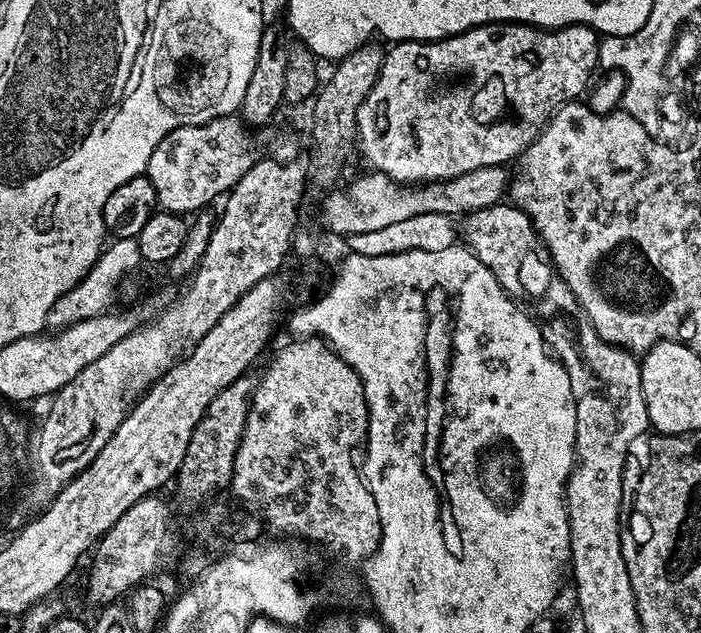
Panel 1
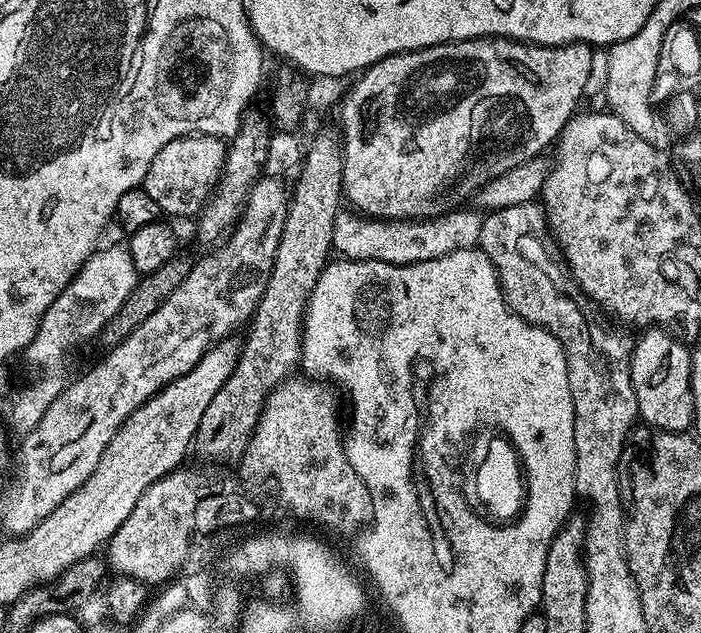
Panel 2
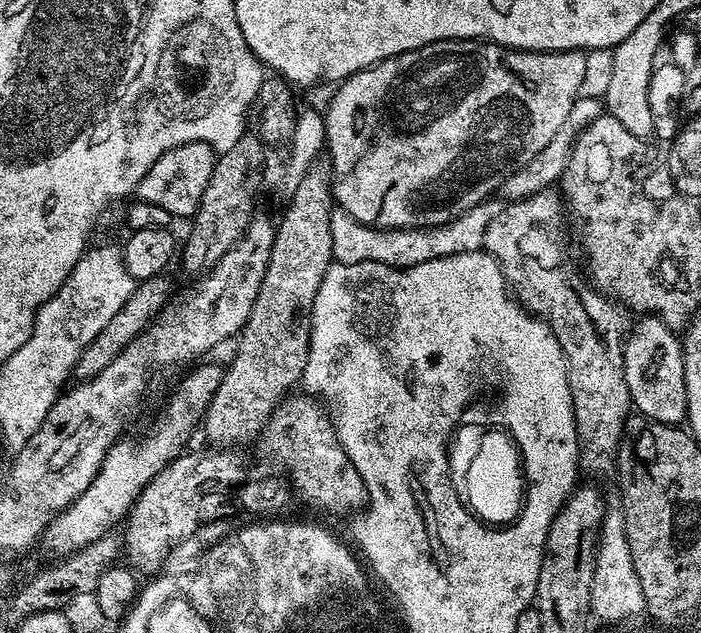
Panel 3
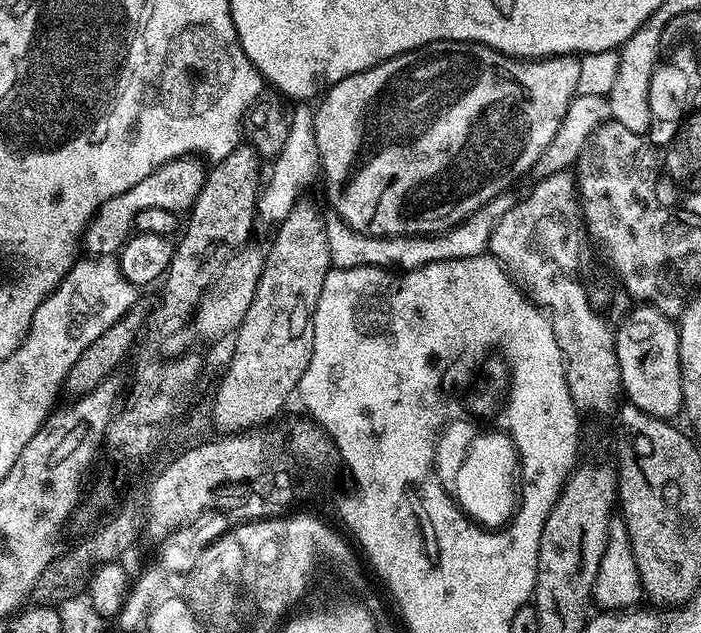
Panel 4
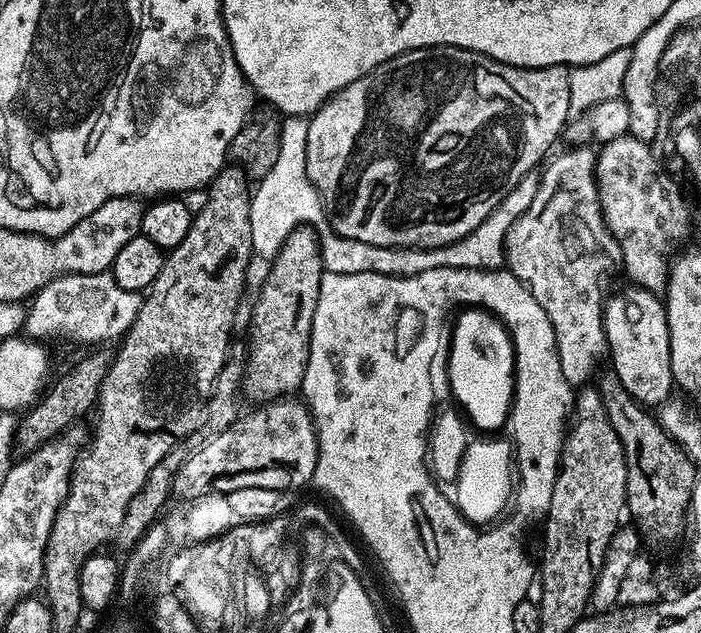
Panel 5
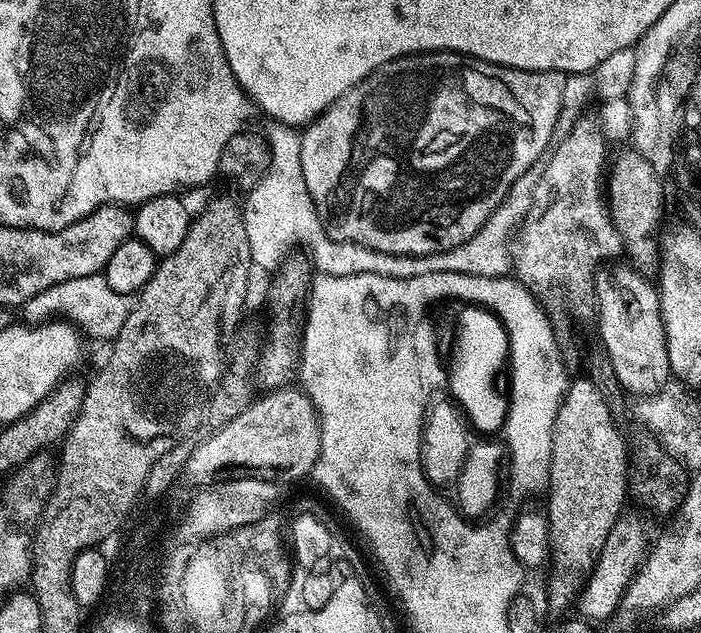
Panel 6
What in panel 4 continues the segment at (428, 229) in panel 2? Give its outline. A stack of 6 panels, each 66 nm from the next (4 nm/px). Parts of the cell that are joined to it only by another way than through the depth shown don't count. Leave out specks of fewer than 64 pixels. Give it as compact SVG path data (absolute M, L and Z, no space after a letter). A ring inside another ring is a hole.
M511 191L495 196L486 206L482 206L473 216L461 222L457 228L448 232L437 232L435 236L367 236L356 232L343 222L328 224L328 241L330 242L330 258L338 268L387 268L400 272L412 272L434 262L461 260L483 256L489 251L488 243L494 234L494 228L515 204L517 197Z

